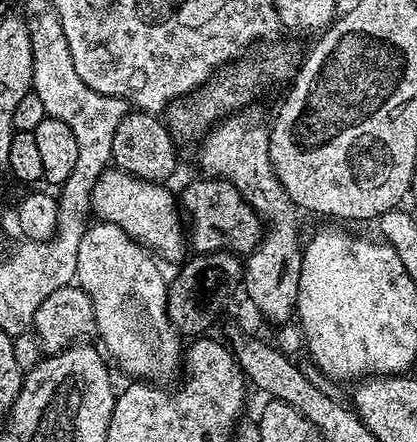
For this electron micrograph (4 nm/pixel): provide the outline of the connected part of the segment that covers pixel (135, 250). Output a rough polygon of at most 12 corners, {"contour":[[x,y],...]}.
{"contour":[[94,221],[76,285],[104,353],[133,380],[183,366],[158,259]]}

